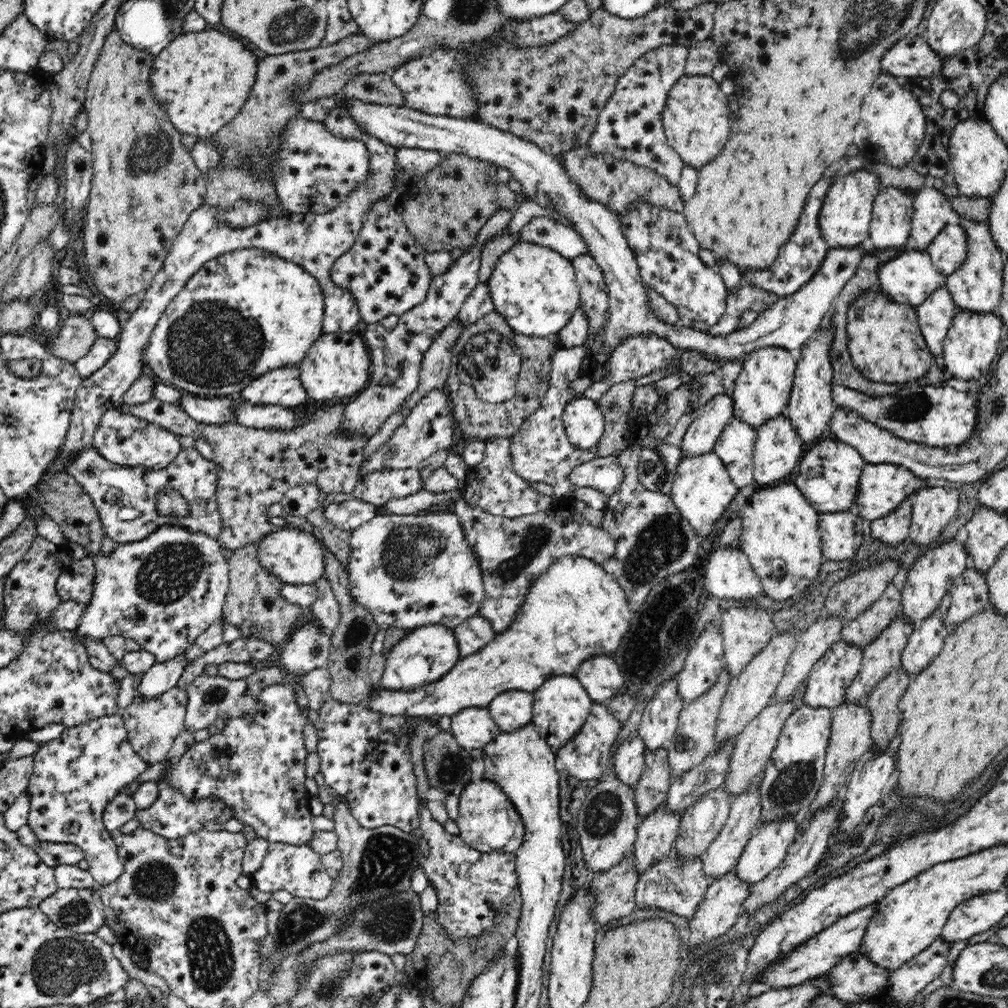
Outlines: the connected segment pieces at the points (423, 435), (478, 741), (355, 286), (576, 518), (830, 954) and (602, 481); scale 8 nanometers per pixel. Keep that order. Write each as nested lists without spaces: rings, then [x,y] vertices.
[[[435,390],[424,396],[392,434],[388,444],[376,451],[369,461],[363,462],[364,473],[380,468],[414,468],[435,452],[451,448],[456,430],[452,416],[450,403],[442,390]]]
[[[488,707],[465,708],[451,716],[449,730],[458,744],[467,750],[484,748],[502,731],[491,717]]]
[[[400,147],[396,150],[397,168],[394,188],[374,200],[365,212],[362,230],[350,250],[330,268],[330,278],[336,286],[350,291],[357,302],[361,319],[366,324],[378,323],[390,315],[402,316],[427,299],[434,275],[425,261],[425,250],[407,229],[402,202],[408,186],[424,177],[442,160],[442,152]]]
[[[462,496],[457,501],[453,514],[460,521],[464,539],[472,547],[472,551],[480,563],[480,571],[482,571],[484,600],[482,600],[477,614],[490,621],[496,635],[503,633],[512,624],[512,621],[516,620],[532,583],[558,559],[568,555],[583,556],[603,566],[604,561],[614,556],[616,539],[612,538],[604,529],[591,526],[588,521],[584,520],[572,506],[573,500],[570,497],[562,496],[555,499],[548,510],[544,512],[517,518],[493,516],[480,508],[469,508]]]
[[[873,903],[844,916],[836,924],[825,928],[822,932],[808,940],[808,942],[795,948],[795,951],[792,951],[785,959],[772,963],[761,974],[759,982],[772,988],[786,988],[786,986],[796,986],[796,984],[802,984],[806,980],[812,980],[812,978],[818,978],[818,976],[827,974],[845,956],[851,955],[856,951],[862,951],[861,942],[868,924],[871,924],[870,920],[874,920],[876,909],[877,903]]]
[[[614,456],[595,457],[584,464],[578,465],[570,474],[572,488],[590,486],[610,496],[620,490],[624,480],[624,471],[619,460]]]

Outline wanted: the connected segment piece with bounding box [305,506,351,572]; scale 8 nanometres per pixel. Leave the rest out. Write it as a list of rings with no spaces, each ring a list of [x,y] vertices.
[[[322,506],[308,513],[305,518],[312,525],[312,533],[323,540],[326,548],[340,561],[342,568],[347,572],[351,553],[351,531],[342,530],[327,522]]]

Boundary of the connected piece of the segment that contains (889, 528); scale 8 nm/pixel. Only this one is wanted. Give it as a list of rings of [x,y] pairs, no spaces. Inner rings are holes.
[[[906,499],[904,504],[890,516],[867,523],[867,534],[878,540],[880,545],[896,546],[904,542],[911,526],[912,504]]]

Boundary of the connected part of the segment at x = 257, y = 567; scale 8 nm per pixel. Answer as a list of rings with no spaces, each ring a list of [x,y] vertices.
[[[261,539],[254,540],[233,550],[229,564],[229,588],[223,608],[223,620],[234,625],[244,639],[256,637],[281,649],[293,632],[312,619],[308,608],[294,604],[281,596],[284,582],[266,570],[259,561],[257,552]]]

